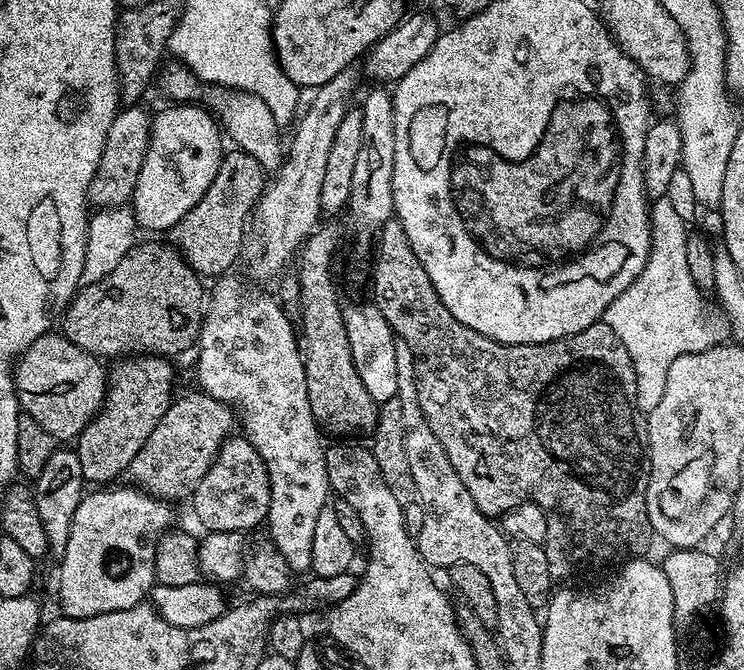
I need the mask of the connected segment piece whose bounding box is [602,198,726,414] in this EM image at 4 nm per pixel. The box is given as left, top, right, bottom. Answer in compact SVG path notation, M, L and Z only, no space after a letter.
M656 198L650 204L652 221L652 245L646 258L646 266L638 278L604 312L603 323L614 330L614 334L626 346L626 354L630 354L634 374L637 375L637 406L644 413L650 413L662 400L662 392L666 387L666 374L670 364L676 358L691 352L704 351L712 345L721 345L726 340L726 324L723 319L704 320L704 300L702 289L690 278L690 265L686 263L686 242L690 229L684 225L680 212L671 204L671 199Z

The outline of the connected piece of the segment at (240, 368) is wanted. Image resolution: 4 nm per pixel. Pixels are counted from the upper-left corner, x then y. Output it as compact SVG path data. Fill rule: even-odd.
M224 278L219 281L220 284L216 288L216 293L211 293L210 299L206 304L206 315L203 317L200 326L200 338L198 341L198 349L200 353L196 356L196 376L200 379L199 387L206 394L210 394L214 398L218 398L218 402L227 404L232 409L235 419L242 427L243 436L251 442L254 450L258 450L258 454L262 458L262 462L266 466L266 474L270 478L270 506L266 519L266 527L268 532L272 535L270 540L271 547L278 550L278 554L282 554L284 564L290 568L293 574L300 574L312 572L312 551L314 550L314 526L318 522L318 514L326 511L324 504L330 497L330 489L328 487L328 475L326 474L326 464L324 462L325 445L320 444L322 438L322 431L319 425L316 424L314 414L311 413L310 401L307 398L306 392L306 370L303 366L303 358L301 356L301 345L298 343L298 332L292 324L288 321L286 313L280 309L280 304L276 300L271 300L268 296L247 296L248 288L240 280L228 280Z

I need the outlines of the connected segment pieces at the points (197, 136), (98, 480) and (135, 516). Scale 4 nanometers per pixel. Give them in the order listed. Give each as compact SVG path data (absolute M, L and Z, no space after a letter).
M177 103L168 107L170 108L165 112L151 117L146 158L142 158L142 170L138 170L138 182L134 186L130 201L130 207L136 214L137 225L148 232L167 233L171 230L196 205L198 198L202 198L202 194L210 190L210 182L214 182L214 174L218 174L220 169L222 132L217 121L195 103Z
M136 354L131 358L120 358L106 376L104 389L104 401L95 418L80 432L74 444L74 451L80 463L85 481L92 486L104 486L109 482L116 482L119 476L123 477L128 471L130 462L134 462L134 454L142 450L142 442L150 438L154 426L166 414L168 407L172 405L174 393L172 393L172 368L167 359L151 354Z
M108 486L103 490L89 491L80 500L78 510L74 510L72 521L70 522L70 538L66 538L66 546L64 553L58 558L60 564L60 609L59 611L66 616L74 618L90 618L98 614L110 614L118 610L130 610L136 604L145 603L146 597L149 595L156 584L156 571L154 570L154 558L156 557L156 547L164 533L173 527L172 524L172 508L173 505L167 500L159 500L153 496L148 496L141 492L135 486L127 486L128 488L116 488L120 486Z

